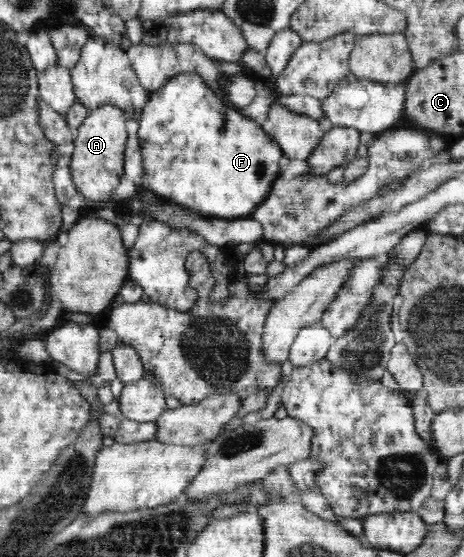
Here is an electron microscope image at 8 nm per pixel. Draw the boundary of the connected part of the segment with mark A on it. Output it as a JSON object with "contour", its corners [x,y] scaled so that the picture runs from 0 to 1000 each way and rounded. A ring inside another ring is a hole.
{"contour":[[[218,187],[188,201],[183,215],[159,241],[159,276],[149,303],[157,329],[194,366],[222,366],[239,359],[241,343],[267,312],[267,269],[274,255],[274,201],[248,187]]]}

